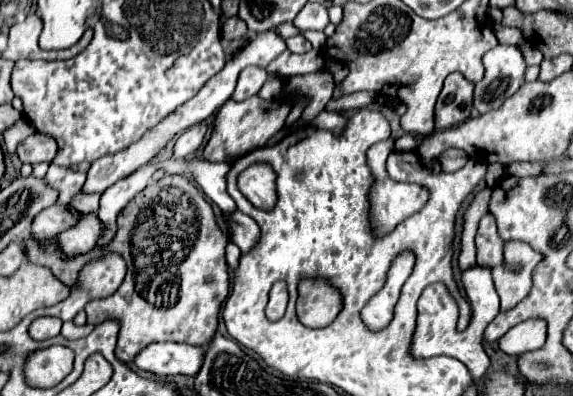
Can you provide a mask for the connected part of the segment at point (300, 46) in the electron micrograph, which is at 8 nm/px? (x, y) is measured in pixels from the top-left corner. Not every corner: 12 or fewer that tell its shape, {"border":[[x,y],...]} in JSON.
{"border":[[302,33],[286,39],[292,53],[306,53],[312,45]]}

